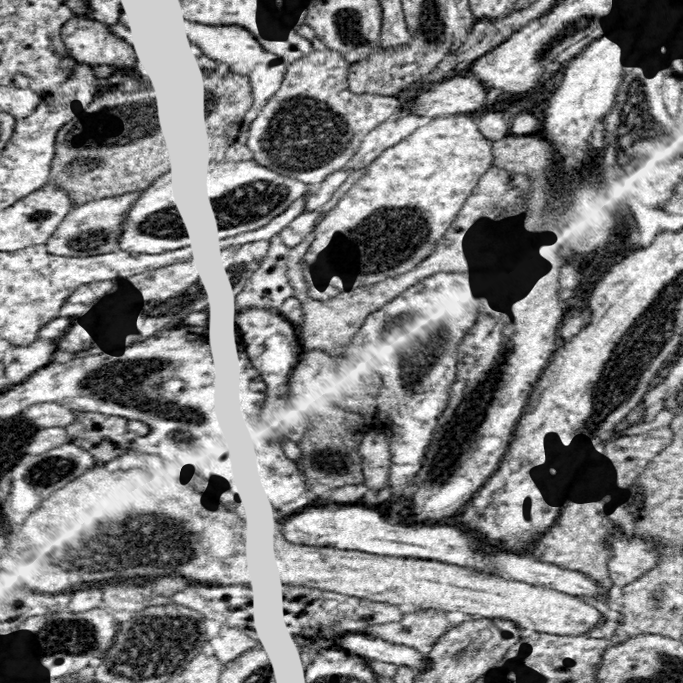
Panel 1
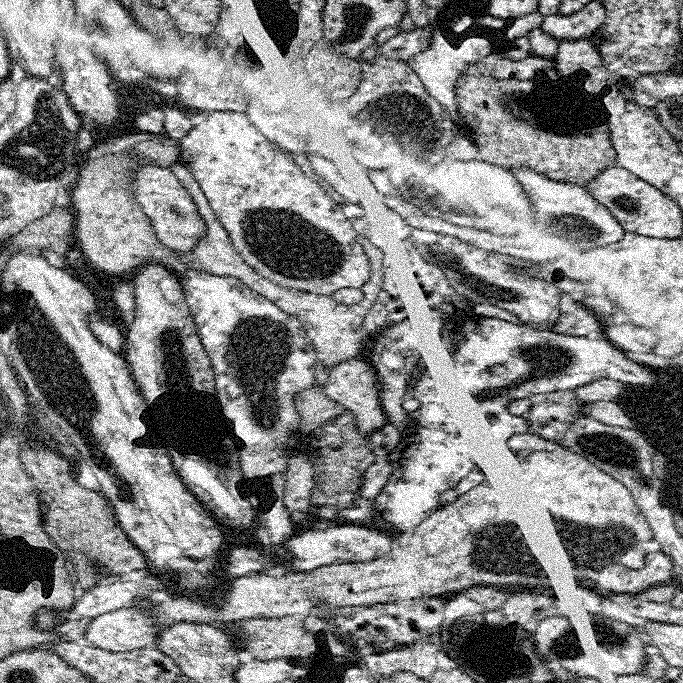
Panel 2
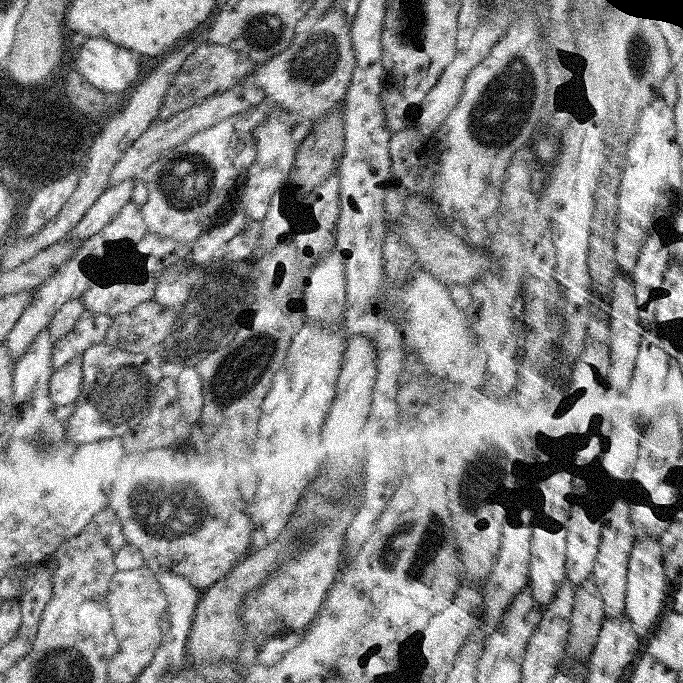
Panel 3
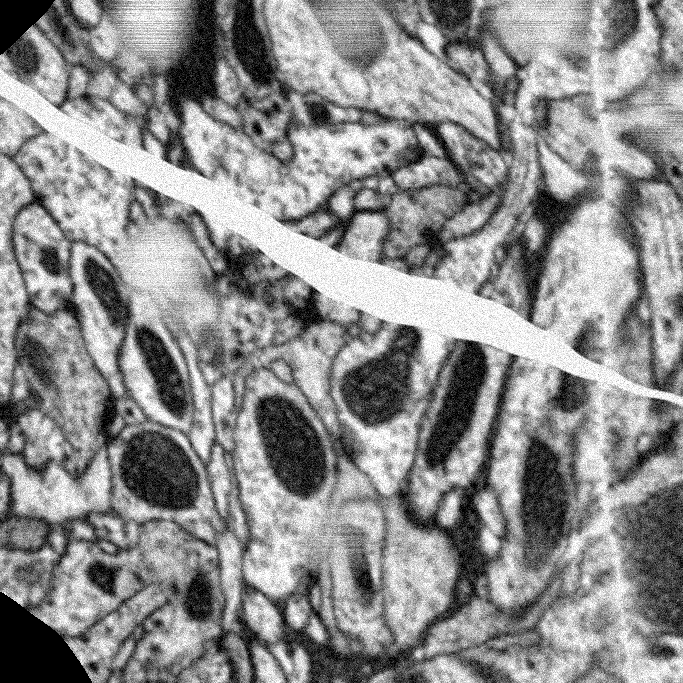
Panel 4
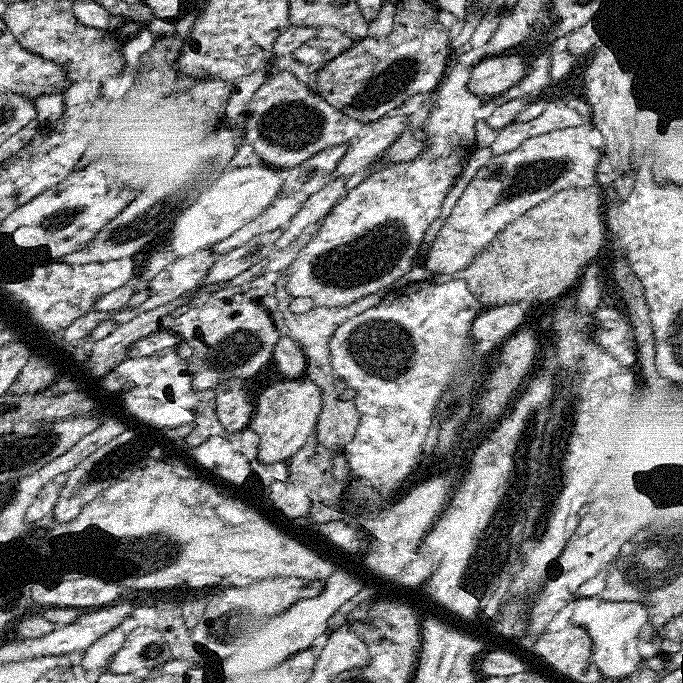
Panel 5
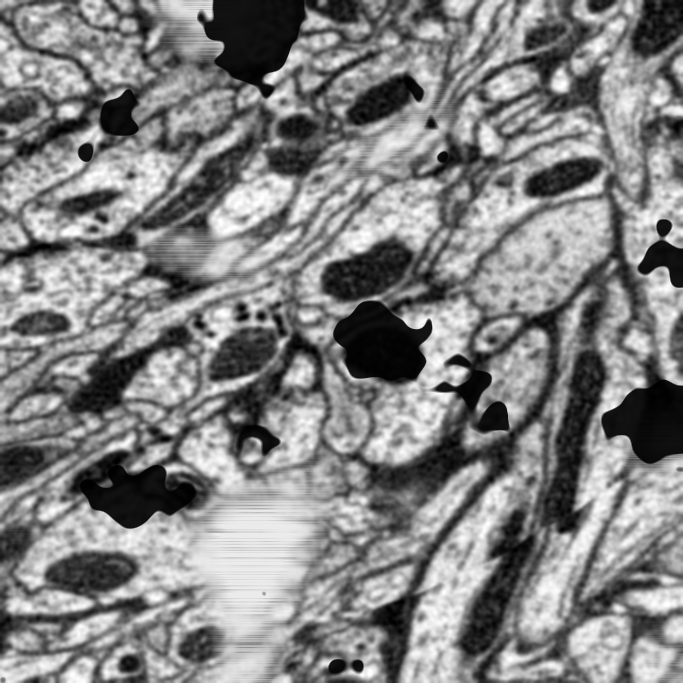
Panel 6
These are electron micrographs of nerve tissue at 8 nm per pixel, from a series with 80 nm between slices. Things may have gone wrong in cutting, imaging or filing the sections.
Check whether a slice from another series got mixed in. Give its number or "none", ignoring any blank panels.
3

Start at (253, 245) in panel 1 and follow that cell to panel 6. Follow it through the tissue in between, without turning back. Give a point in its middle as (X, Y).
(274, 248)

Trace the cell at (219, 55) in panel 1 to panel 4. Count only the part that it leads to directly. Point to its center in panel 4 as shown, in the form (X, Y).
(54, 494)

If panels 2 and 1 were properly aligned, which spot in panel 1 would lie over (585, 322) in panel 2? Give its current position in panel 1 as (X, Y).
(79, 342)

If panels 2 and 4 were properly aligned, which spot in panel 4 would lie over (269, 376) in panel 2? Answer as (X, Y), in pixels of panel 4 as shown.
(378, 366)

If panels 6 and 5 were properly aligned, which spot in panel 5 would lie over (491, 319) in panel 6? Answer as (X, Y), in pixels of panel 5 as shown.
(484, 313)

